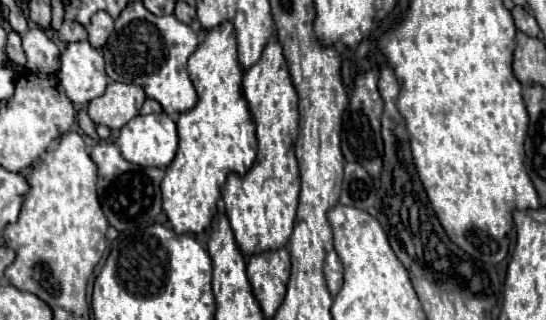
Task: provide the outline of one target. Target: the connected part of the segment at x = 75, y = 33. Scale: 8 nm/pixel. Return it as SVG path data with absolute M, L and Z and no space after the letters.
M64 20L64 24L62 24L62 28L60 28L60 32L58 32L58 36L60 36L60 40L62 42L78 42L78 40L86 40L86 30L78 24L78 22L72 22L72 20Z

